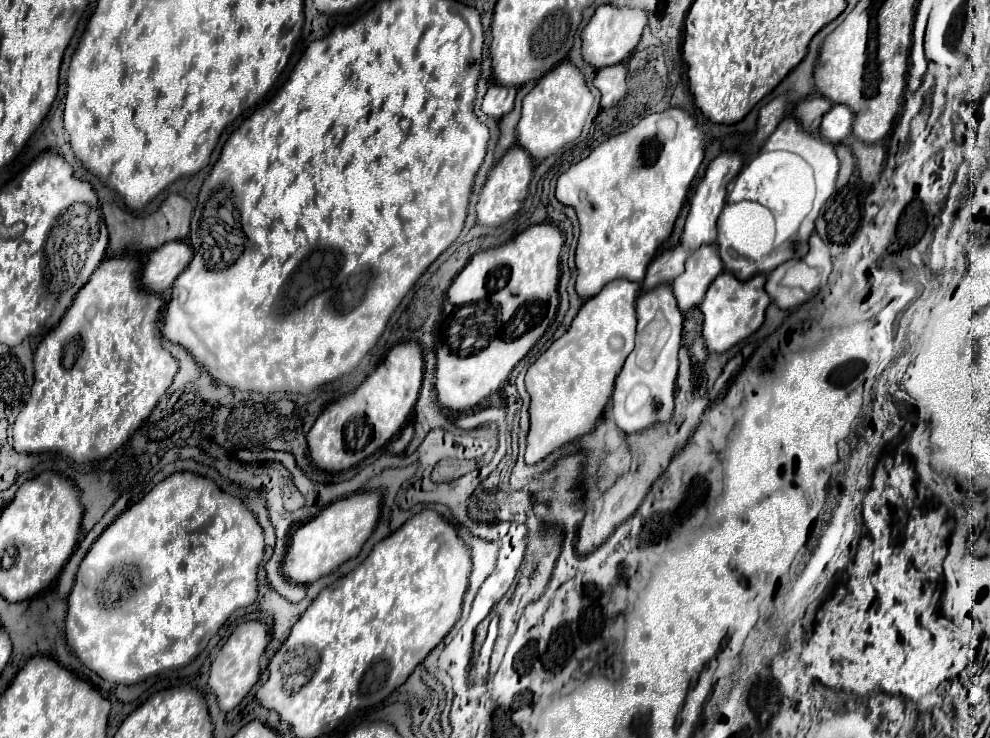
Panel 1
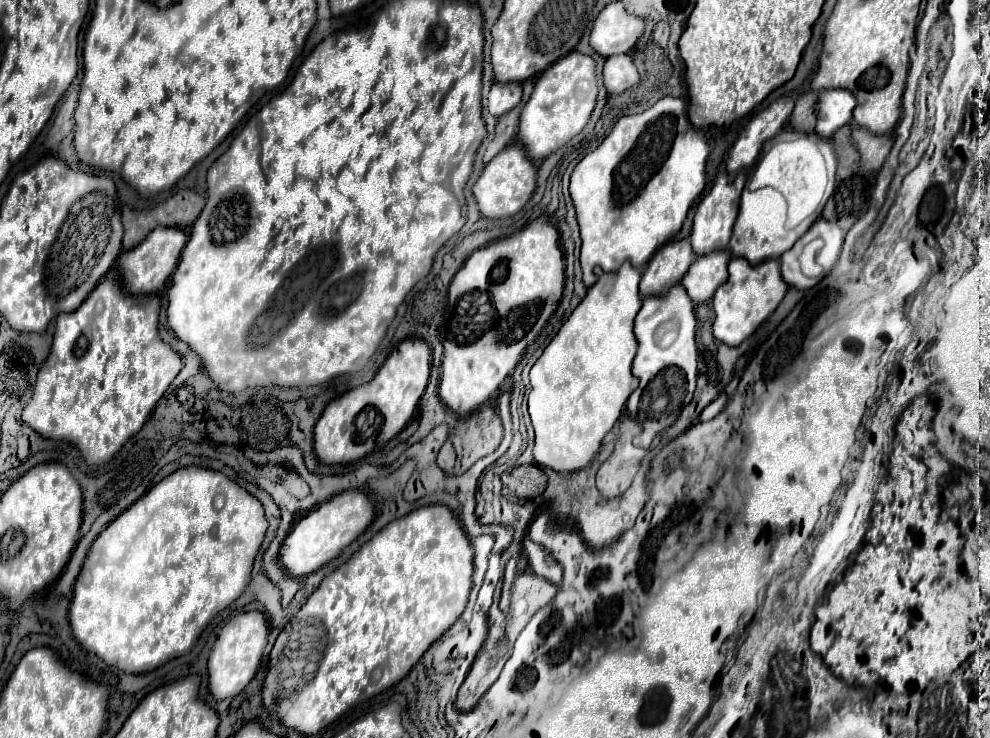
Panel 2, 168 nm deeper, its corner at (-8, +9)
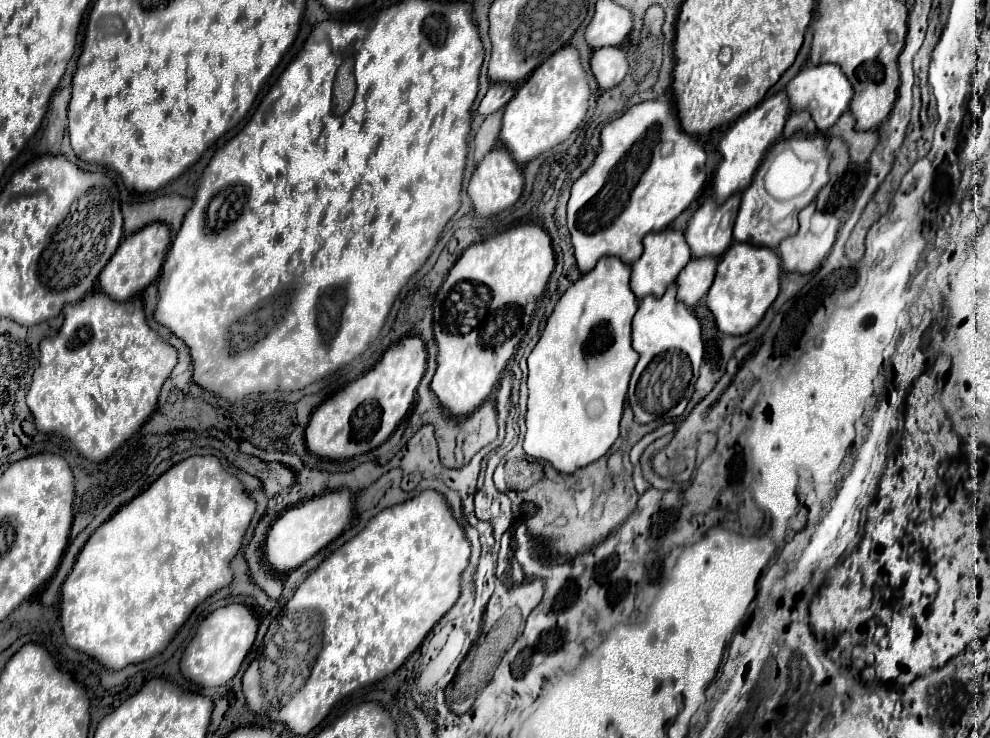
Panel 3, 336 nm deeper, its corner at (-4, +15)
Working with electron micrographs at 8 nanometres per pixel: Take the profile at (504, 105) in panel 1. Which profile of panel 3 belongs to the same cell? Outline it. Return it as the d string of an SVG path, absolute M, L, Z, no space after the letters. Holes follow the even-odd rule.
M492 83L488 93L484 95L484 99L478 105L478 113L480 115L492 115L494 111L498 111L500 107L504 107L516 93L516 87L512 83Z

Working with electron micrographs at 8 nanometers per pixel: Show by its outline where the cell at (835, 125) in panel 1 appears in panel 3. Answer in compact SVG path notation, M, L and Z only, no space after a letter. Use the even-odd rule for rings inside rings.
M818 65L818 67L804 67L790 83L788 83L788 97L792 111L810 111L816 127L820 133L826 133L842 113L848 111L852 99L852 85L844 77L838 65Z

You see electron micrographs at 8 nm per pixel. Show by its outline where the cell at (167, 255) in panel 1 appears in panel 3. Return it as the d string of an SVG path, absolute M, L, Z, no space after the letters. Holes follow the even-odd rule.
M150 223L136 231L134 235L126 237L98 277L102 291L108 293L108 297L112 297L114 301L126 301L128 297L144 291L160 275L170 241L172 241L170 229L164 223Z

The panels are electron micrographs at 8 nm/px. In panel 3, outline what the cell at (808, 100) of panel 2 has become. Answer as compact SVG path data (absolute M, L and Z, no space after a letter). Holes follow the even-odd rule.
M796 111L790 113L786 125L784 125L784 137L790 137L794 131L806 131L806 133L816 133L816 125L810 117L808 111Z

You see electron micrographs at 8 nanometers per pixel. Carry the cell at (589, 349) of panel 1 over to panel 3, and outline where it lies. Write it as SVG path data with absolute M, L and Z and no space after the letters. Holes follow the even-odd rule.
M602 257L598 265L582 275L556 303L544 333L528 355L528 411L524 451L528 457L548 461L560 473L574 473L608 453L618 439L618 423L624 409L630 375L638 353L630 345L630 323L638 301L630 291L630 265L618 257Z

